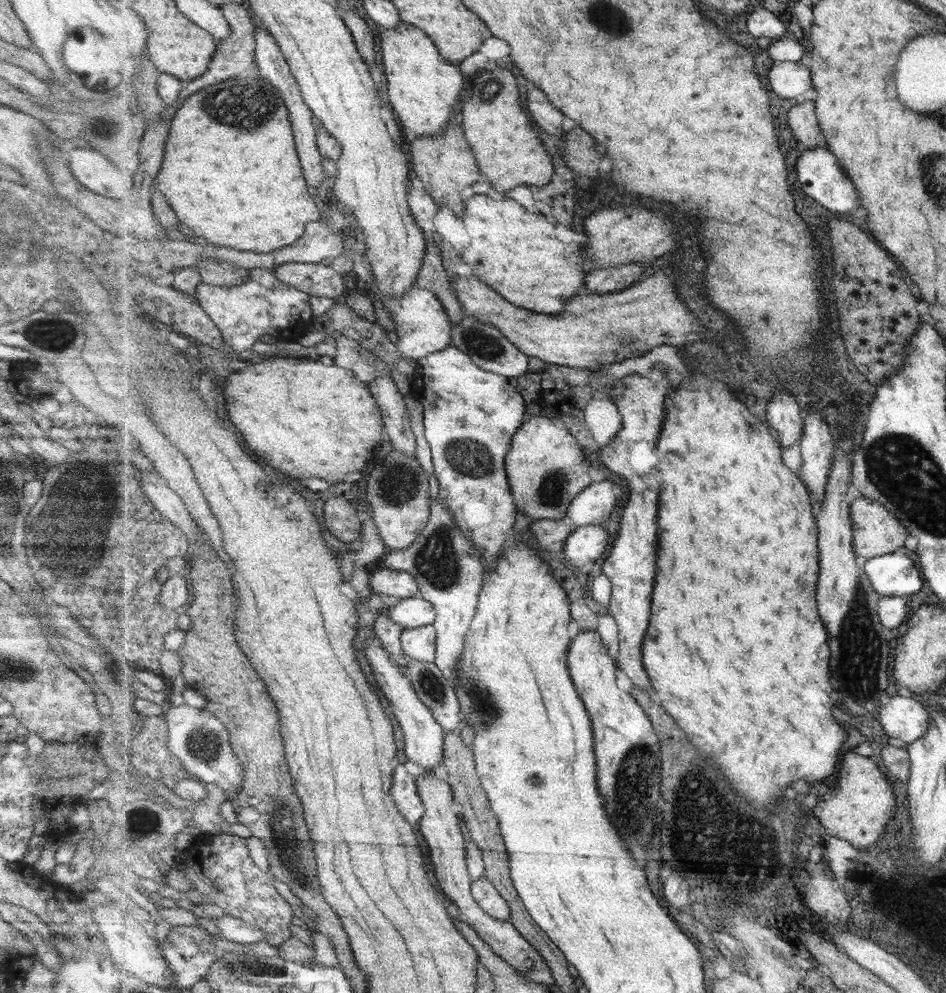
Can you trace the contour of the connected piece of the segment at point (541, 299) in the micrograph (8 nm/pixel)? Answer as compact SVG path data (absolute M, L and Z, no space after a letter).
M475 195L466 200L465 229L470 236L470 244L462 250L462 260L472 269L477 277L489 284L501 296L521 308L533 312L554 315L561 312L581 288L583 280L589 276L589 259L583 260L579 244L559 242L555 236L555 224L545 216L529 212L518 200L506 198L497 200L492 196Z

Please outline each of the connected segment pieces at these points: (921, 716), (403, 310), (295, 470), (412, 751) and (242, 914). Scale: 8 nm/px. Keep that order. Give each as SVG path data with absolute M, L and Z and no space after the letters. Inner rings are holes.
M906 693L890 697L886 707L877 713L884 732L908 745L922 740L930 725L928 707Z
M411 288L401 298L384 298L382 304L396 326L398 339L395 346L402 352L403 358L409 357L417 361L451 346L453 342L451 318L444 304L437 298L437 294L431 290Z
M271 358L271 360L265 362L265 376L261 374L261 362L257 362L257 364L251 364L243 372L231 374L227 384L225 384L225 394L229 396L229 404L227 404L229 416L237 424L237 428L243 430L243 436L245 436L249 448L253 448L271 466L283 470L285 474L289 474L293 478L301 478L301 480L305 480L305 478L323 478L323 480L329 480L329 482L341 482L351 472L361 473L364 471L363 468L367 468L367 464L371 465L377 458L373 456L373 448L381 446L381 442L385 440L387 434L383 434L383 414L381 414L380 406L377 406L377 400L375 400L375 396L373 396L371 391L369 384L359 380L352 370L337 366L336 364L325 366L323 362L315 362L315 360L307 360L307 358L289 358L289 360L287 358ZM261 378L265 382L269 382L269 386L261 386Z
M376 634L368 638L366 655L375 669L377 684L386 694L385 698L389 699L393 714L397 716L400 728L403 730L406 757L421 767L424 773L434 771L443 763L446 730L437 722L432 709L424 703L424 700L421 700L412 681L403 674L402 668L394 663Z
M225 832L199 840L196 845L193 856L198 856L199 859L193 860L193 864L183 864L183 872L190 890L195 891L196 897L202 898L203 904L216 904L227 914L266 930L268 938L263 941L271 946L278 948L287 938L291 938L289 926L293 920L293 908L277 892L275 880L261 870L252 859L248 838Z

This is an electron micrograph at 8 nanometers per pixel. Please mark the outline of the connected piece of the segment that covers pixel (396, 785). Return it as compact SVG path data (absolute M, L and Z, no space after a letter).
M399 765L394 773L392 796L401 814L411 824L419 824L420 820L424 819L426 808L420 796L416 777L409 774L405 766Z

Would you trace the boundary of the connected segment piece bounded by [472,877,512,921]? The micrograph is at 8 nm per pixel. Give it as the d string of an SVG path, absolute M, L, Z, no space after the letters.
M486 877L472 882L472 893L476 901L497 920L510 921L511 907L500 890Z

